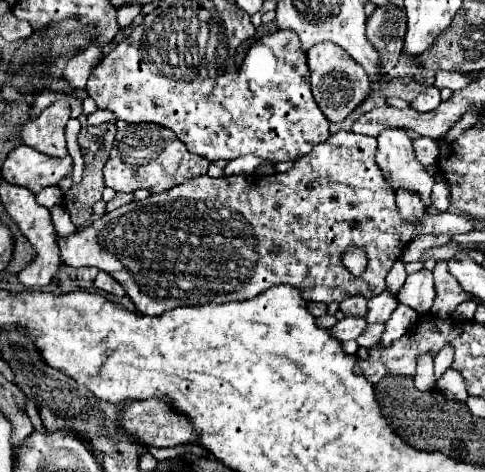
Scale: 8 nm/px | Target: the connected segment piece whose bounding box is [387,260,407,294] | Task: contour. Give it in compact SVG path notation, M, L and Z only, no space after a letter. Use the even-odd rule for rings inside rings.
M399 260L395 266L393 266L393 270L389 272L389 276L387 276L387 290L391 292L391 294L397 294L397 290L395 290L395 280L405 280L407 278L407 274L405 274L405 264Z

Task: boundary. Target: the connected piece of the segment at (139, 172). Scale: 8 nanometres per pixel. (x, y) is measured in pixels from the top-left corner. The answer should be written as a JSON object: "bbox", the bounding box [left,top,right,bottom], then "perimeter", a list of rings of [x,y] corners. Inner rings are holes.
{"bbox":[105,124,209,192],"perimeter":[[[129,124],[125,130],[119,130],[115,136],[115,144],[111,148],[111,156],[105,164],[105,186],[115,192],[135,192],[137,188],[145,188],[149,192],[165,192],[177,184],[193,176],[207,174],[209,160],[189,154],[185,144],[175,138],[171,130],[153,124],[133,126]]]}

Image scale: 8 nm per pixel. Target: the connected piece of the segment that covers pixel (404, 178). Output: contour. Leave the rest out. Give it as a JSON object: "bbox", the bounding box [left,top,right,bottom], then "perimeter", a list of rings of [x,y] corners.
{"bbox":[377,130,435,208],"perimeter":[[[385,130],[377,136],[377,166],[383,170],[387,184],[393,190],[409,190],[417,194],[425,208],[431,208],[431,188],[435,180],[427,174],[413,152],[413,140],[405,130]]]}

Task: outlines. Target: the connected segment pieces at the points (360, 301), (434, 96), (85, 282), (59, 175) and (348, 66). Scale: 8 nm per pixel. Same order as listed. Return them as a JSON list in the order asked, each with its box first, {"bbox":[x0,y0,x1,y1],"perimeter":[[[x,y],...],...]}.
[{"bbox":[339,296,367,316],"perimeter":[[[351,296],[339,304],[339,310],[343,312],[343,316],[365,316],[367,300],[363,296]]]},{"bbox":[411,86,441,112],"perimeter":[[[429,86],[429,88],[425,88],[425,90],[411,102],[411,108],[417,110],[417,112],[431,112],[431,110],[435,110],[439,104],[441,104],[439,90],[437,90],[435,86]]]},{"bbox":[77,268,99,290],"perimeter":[[[79,268],[79,270],[77,270],[77,284],[79,284],[79,288],[81,288],[81,290],[91,288],[93,282],[95,282],[97,272],[99,272],[97,268]]]},{"bbox":[1,144,71,194],"perimeter":[[[21,144],[9,152],[1,172],[5,182],[25,186],[37,194],[47,186],[59,186],[71,174],[71,156],[51,158]]]},{"bbox":[307,42,371,122],"perimeter":[[[321,42],[307,52],[307,66],[311,72],[311,92],[329,122],[343,122],[371,92],[369,78],[345,50],[333,42]]]}]

